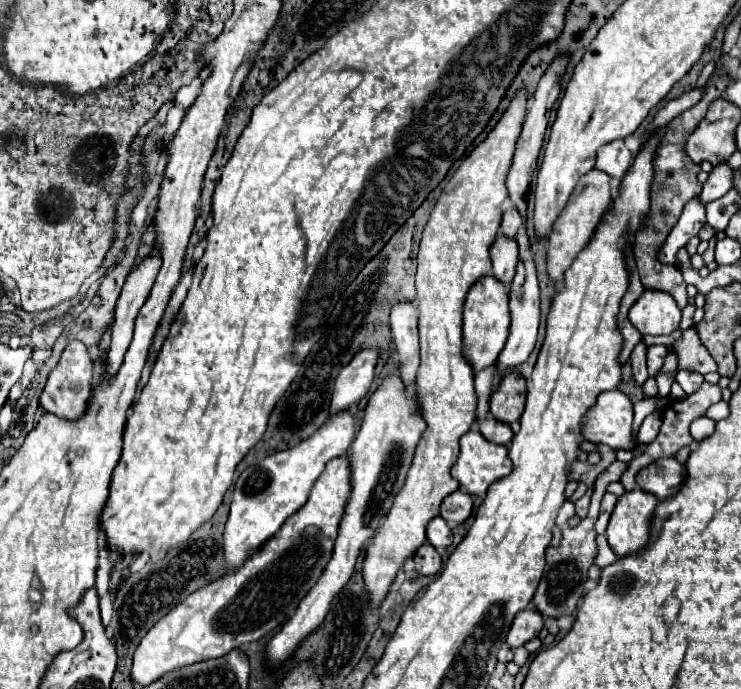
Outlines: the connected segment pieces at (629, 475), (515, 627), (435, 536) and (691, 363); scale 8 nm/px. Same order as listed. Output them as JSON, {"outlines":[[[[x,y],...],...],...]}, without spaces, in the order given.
{"outlines":[[[[704,382],[698,392],[690,394],[688,398],[680,400],[678,404],[672,400],[672,402],[666,406],[666,410],[662,412],[662,428],[660,428],[660,434],[656,436],[656,440],[650,442],[646,454],[634,458],[634,460],[630,462],[630,466],[628,466],[628,470],[622,474],[622,480],[620,480],[620,482],[624,484],[624,488],[626,488],[626,490],[634,490],[634,488],[636,488],[636,474],[638,474],[642,468],[646,468],[650,462],[656,462],[656,460],[662,460],[662,458],[672,458],[680,448],[692,446],[692,444],[694,444],[694,438],[690,436],[690,430],[688,430],[690,424],[692,424],[692,420],[704,416],[706,410],[708,410],[708,406],[716,404],[718,400],[720,400],[720,386],[712,386],[712,384],[708,384],[708,382]]],[[[526,608],[516,614],[506,642],[510,648],[518,648],[528,640],[536,638],[542,628],[544,628],[544,616],[536,608]]],[[[442,516],[434,518],[428,524],[426,538],[438,552],[444,552],[452,544],[452,532],[450,532],[450,528],[448,528],[448,524],[446,524],[446,520]]],[[[696,326],[684,330],[682,340],[674,342],[672,350],[678,354],[678,362],[680,362],[678,370],[686,368],[686,370],[694,370],[698,374],[716,372],[716,362],[712,360],[710,352],[700,342],[700,334],[698,334]]]]}

